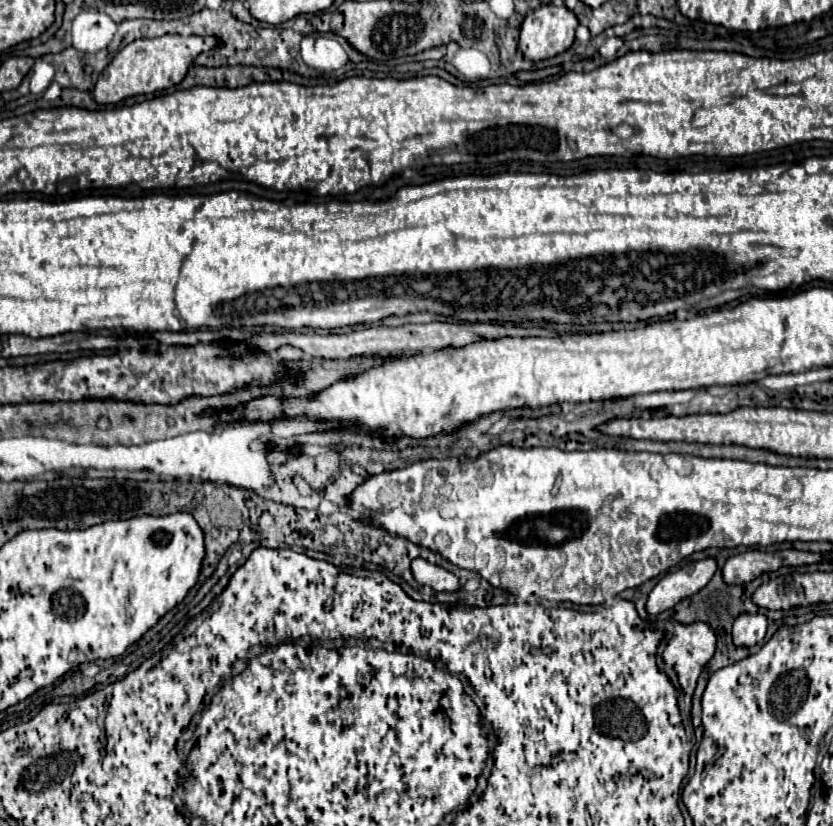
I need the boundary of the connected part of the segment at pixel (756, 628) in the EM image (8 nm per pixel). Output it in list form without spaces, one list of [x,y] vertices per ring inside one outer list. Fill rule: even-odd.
[[[742,613],[734,621],[732,641],[740,647],[752,647],[752,645],[756,645],[764,639],[766,627],[768,627],[766,615],[762,615],[762,613],[754,613],[754,615]]]

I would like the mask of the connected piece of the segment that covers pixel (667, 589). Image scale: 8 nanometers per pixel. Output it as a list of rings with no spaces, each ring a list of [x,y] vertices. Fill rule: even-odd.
[[[706,557],[700,561],[686,563],[684,567],[666,573],[648,595],[648,603],[646,603],[648,613],[650,615],[662,613],[674,607],[684,597],[694,595],[712,579],[714,571],[716,571],[716,559]]]

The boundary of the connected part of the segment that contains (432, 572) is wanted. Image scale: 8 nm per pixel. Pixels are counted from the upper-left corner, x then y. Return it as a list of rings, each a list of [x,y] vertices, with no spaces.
[[[416,559],[412,561],[412,575],[418,583],[422,585],[430,585],[434,591],[458,591],[460,583],[458,577],[450,571],[446,571],[440,565],[432,565],[424,559]]]

